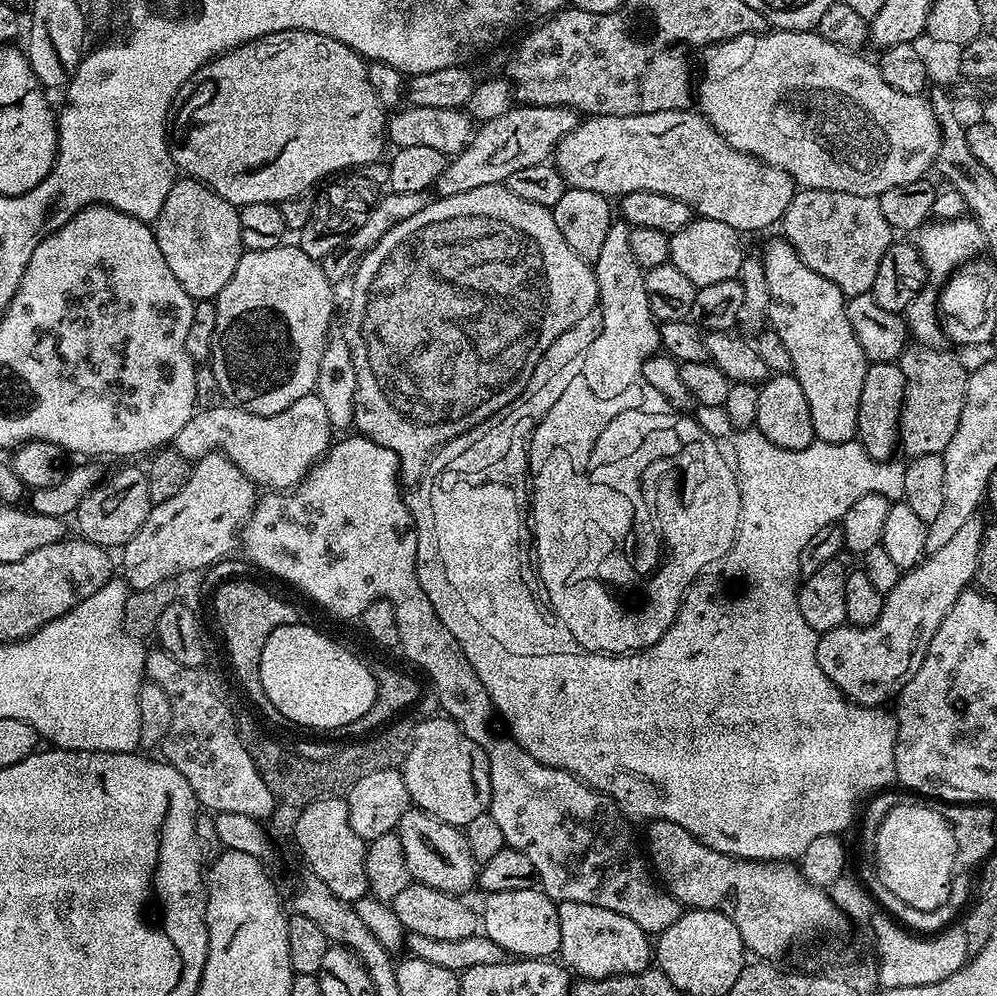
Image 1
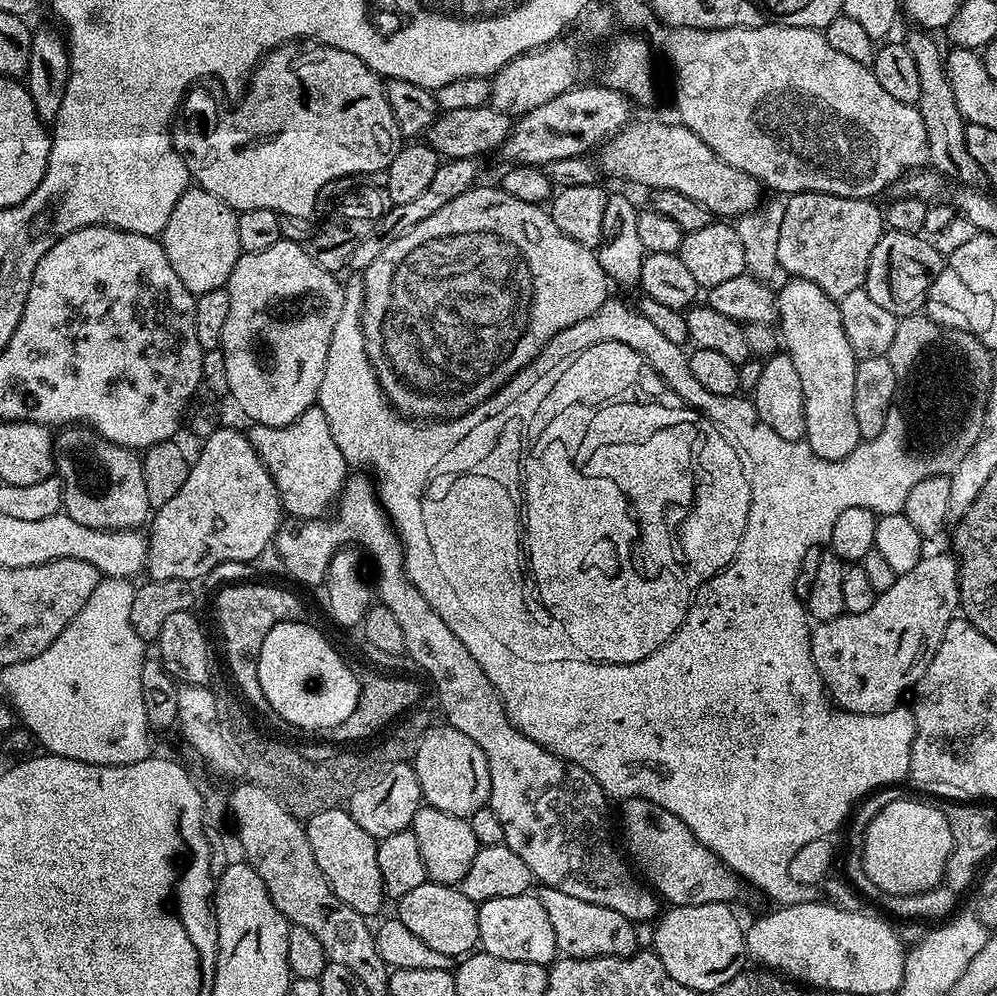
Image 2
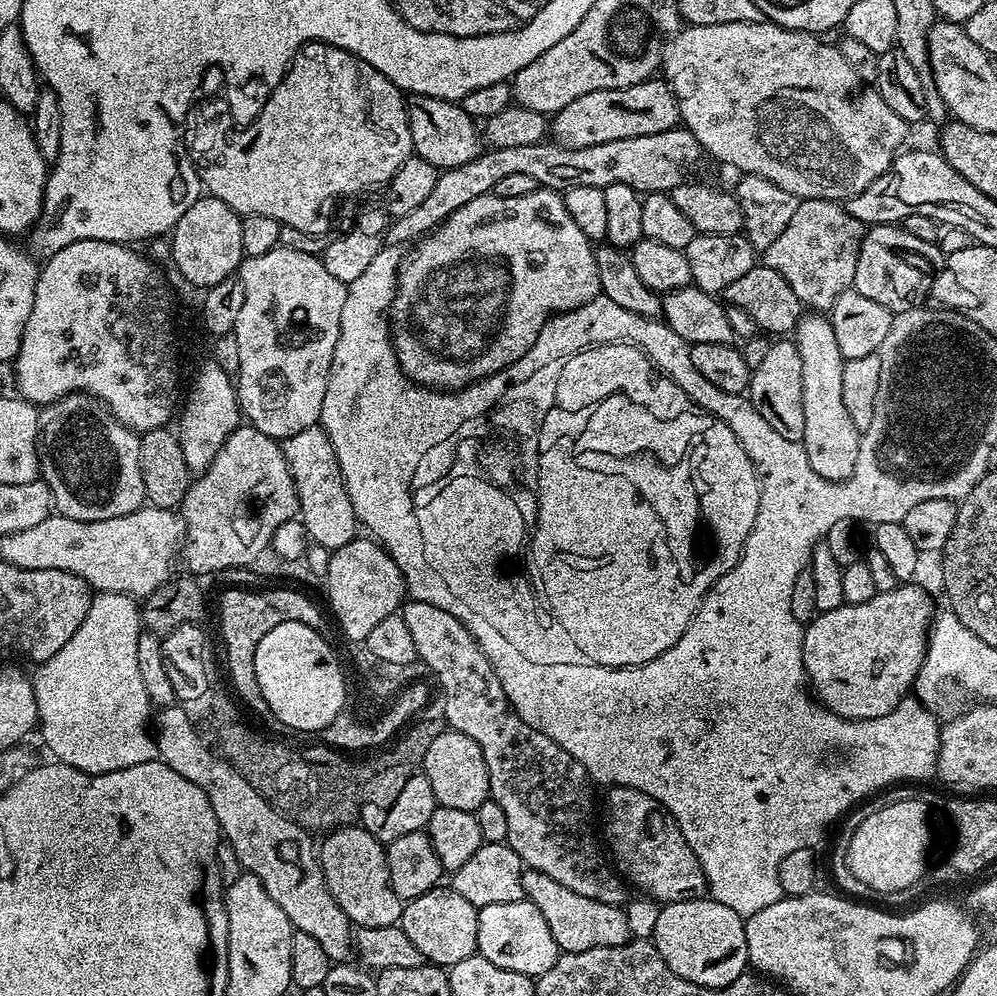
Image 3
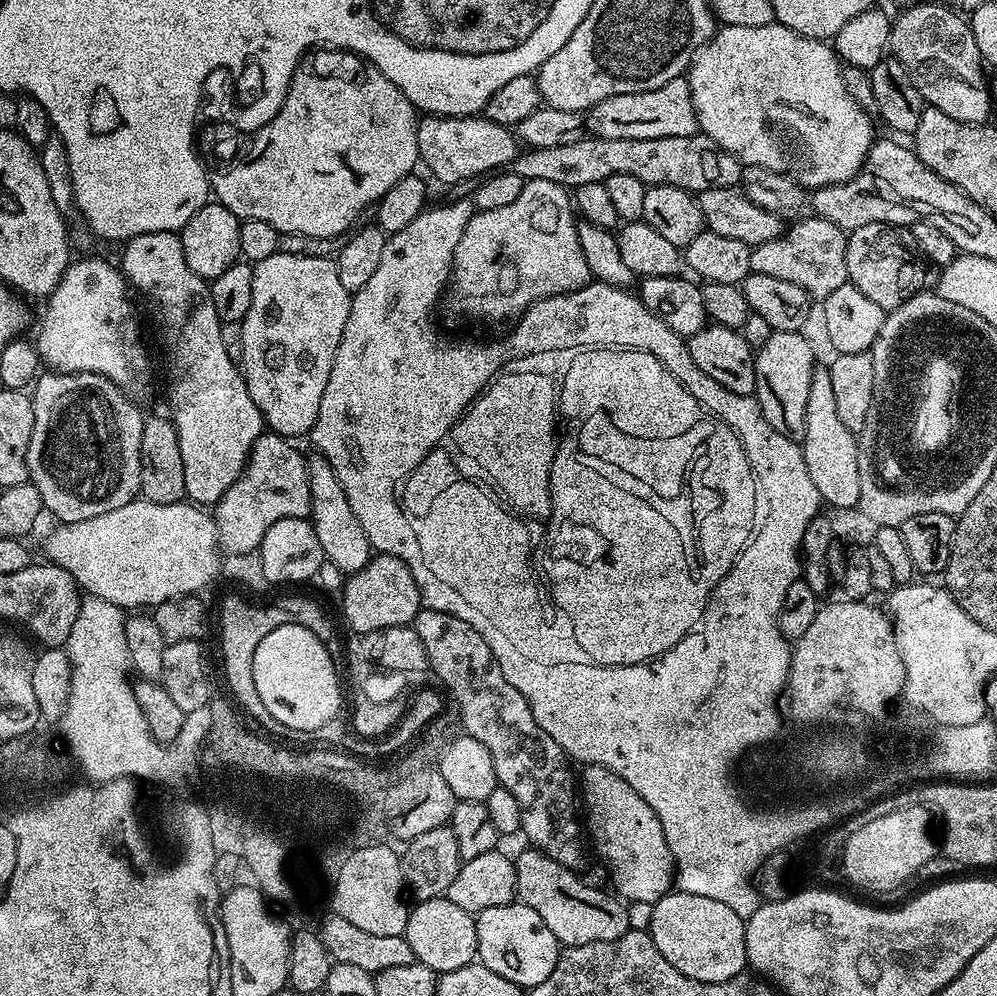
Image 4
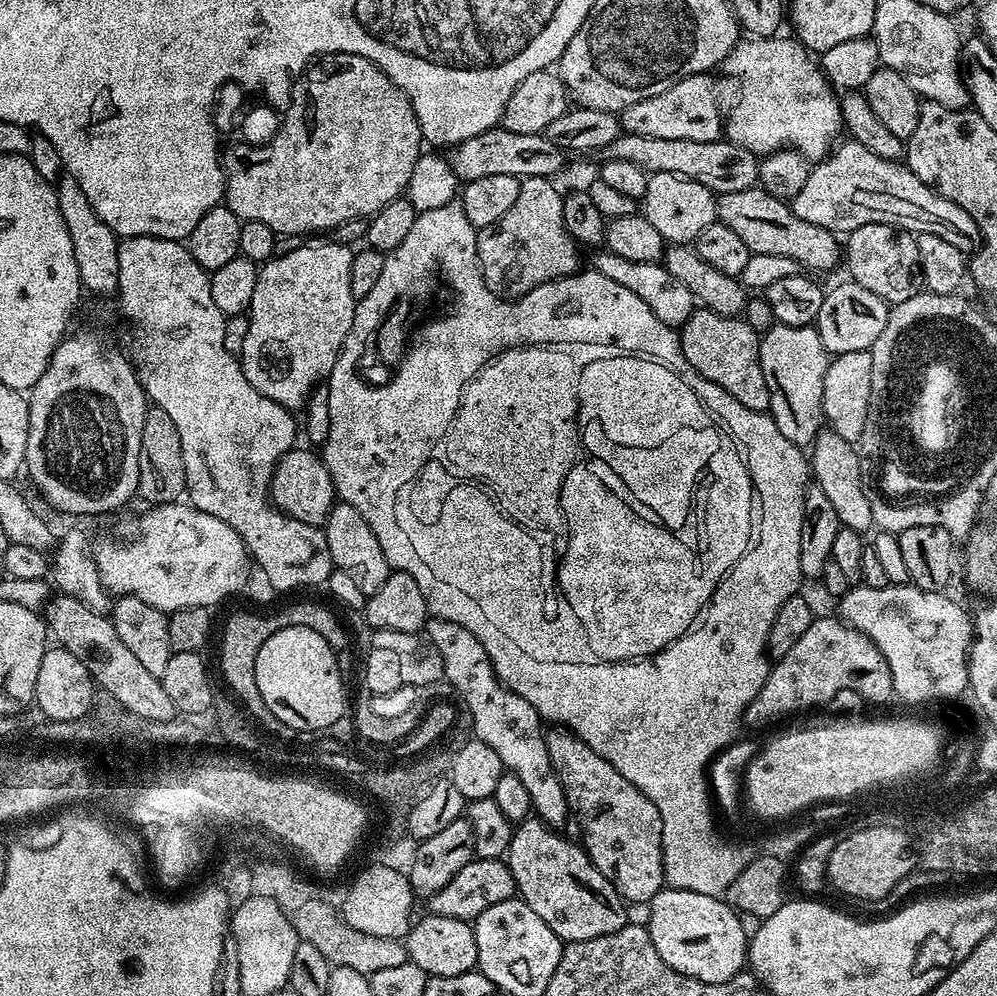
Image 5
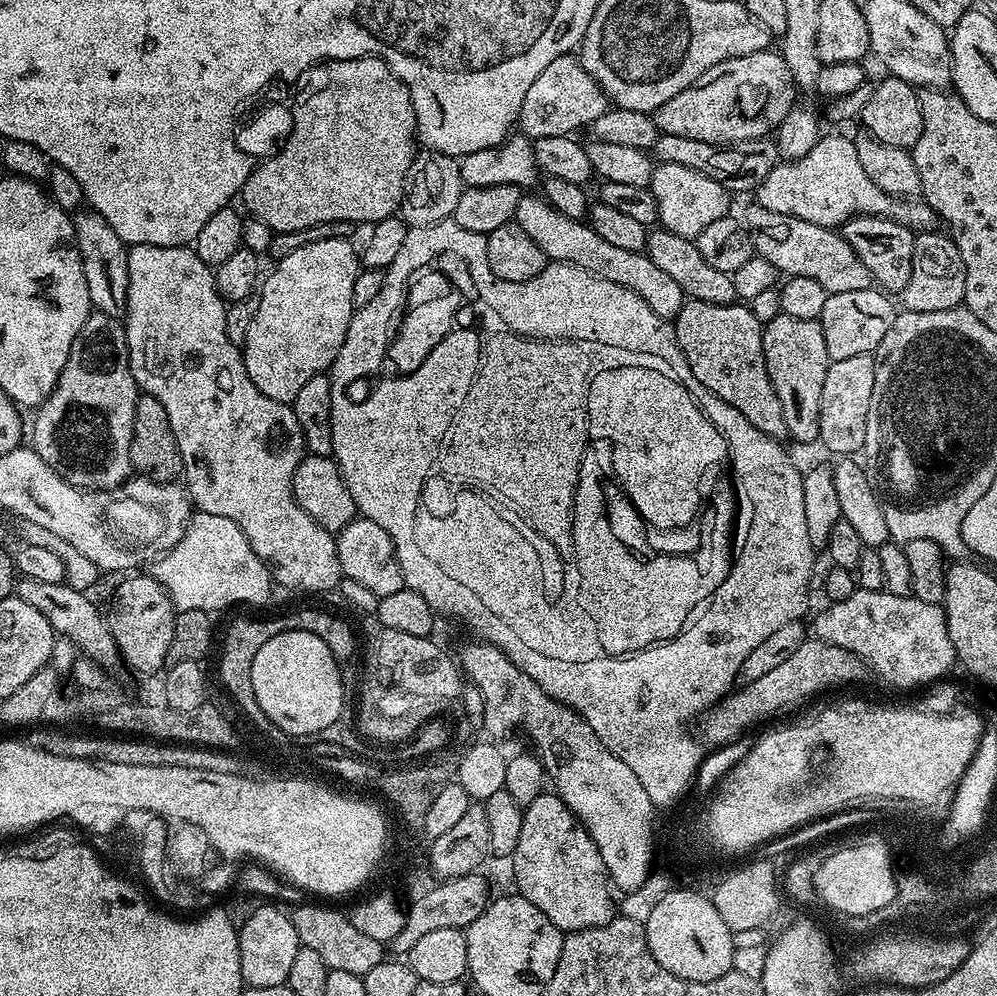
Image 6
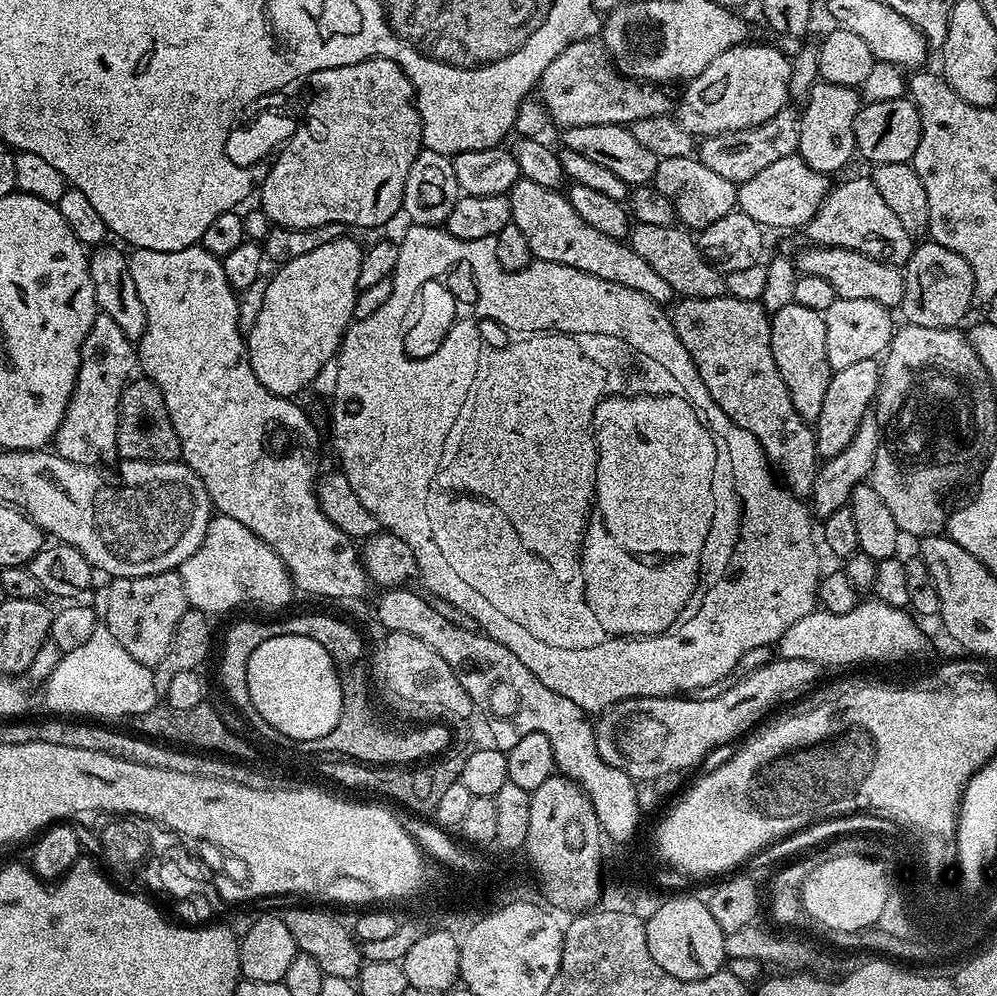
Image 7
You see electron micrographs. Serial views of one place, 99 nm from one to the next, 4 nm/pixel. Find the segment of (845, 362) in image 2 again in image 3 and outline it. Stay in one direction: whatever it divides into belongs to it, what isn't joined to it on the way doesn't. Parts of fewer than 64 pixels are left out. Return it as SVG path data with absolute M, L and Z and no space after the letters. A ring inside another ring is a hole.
M804 314L796 324L794 342L802 357L802 414L806 414L803 445L810 466L827 480L846 480L858 462L862 433L854 426L842 402L844 355L838 350L831 319L824 314Z

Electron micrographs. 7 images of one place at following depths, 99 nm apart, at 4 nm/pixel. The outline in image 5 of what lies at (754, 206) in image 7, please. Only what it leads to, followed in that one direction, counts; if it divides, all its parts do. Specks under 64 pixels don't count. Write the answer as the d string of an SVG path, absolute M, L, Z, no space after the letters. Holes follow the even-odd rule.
M851 138L841 139L823 160L815 161L809 167L806 182L803 183L802 190L798 190L798 194L792 197L790 206L794 214L798 214L798 218L803 218L805 222L814 222L814 226L822 226L837 234L853 232L858 230L858 226L888 224L891 228L902 228L905 232L913 234L917 232L938 234L938 238L946 238L950 246L958 246L958 250L966 254L971 254L980 247L981 238L978 226L974 218L970 218L970 214L962 210L962 206L942 198L903 163L878 158L878 154L866 150L862 142Z

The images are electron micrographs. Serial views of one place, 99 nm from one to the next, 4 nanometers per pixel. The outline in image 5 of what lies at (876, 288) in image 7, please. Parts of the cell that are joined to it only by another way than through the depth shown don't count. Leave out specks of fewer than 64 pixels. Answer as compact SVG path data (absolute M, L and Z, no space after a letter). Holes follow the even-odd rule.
M762 186L719 193L716 197L716 218L719 223L730 226L730 230L734 230L734 234L746 242L751 252L782 254L782 258L794 258L801 269L813 273L828 272L839 260L841 263L842 244L836 241L839 240L837 233L798 218L791 206Z

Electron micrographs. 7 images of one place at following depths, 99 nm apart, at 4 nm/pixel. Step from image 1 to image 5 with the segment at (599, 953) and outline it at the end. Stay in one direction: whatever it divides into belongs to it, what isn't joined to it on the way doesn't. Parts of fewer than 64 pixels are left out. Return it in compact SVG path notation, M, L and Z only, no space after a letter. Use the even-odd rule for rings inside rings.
M539 818L521 820L515 825L506 863L514 874L519 899L528 903L561 942L602 938L602 934L622 930L630 920L629 905L594 866L583 847L556 832L559 831Z

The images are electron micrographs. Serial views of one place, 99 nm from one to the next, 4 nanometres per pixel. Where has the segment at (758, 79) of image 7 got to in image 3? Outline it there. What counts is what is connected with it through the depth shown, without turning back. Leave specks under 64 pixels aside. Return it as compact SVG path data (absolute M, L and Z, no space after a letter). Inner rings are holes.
M651 78L645 80L644 83L626 86L625 88L615 88L614 90L594 90L594 94L582 94L582 98L574 98L574 102L569 102L567 106L562 106L560 112L555 113L550 120L550 136L555 143L560 144L562 147L578 148L588 146L598 146L604 142L614 142L616 139L622 138L642 138L646 134L658 134L665 132L671 128L677 127L681 123L680 108L676 104L676 96L672 93L670 85L660 78Z

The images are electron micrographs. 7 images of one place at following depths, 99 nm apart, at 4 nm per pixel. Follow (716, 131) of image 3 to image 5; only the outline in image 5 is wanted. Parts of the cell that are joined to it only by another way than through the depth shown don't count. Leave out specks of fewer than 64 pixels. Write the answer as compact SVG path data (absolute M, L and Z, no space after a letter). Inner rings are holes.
M741 39L723 60L722 70L736 83L736 88L740 91L736 105L726 112L727 139L757 154L779 152L782 148L795 148L810 162L823 160L845 131L837 93L824 76L819 63L813 59L803 44L795 39L792 39L793 41L780 39Z

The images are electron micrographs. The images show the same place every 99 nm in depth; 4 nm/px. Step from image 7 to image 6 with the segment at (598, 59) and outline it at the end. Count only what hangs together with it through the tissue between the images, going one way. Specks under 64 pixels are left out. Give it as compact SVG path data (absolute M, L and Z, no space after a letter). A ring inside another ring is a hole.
M575 55L559 56L534 78L526 98L522 98L522 110L518 121L521 133L532 138L554 138L555 136L572 136L579 128L587 129L602 114L608 111L610 101L605 96L598 82L586 74L586 70Z

